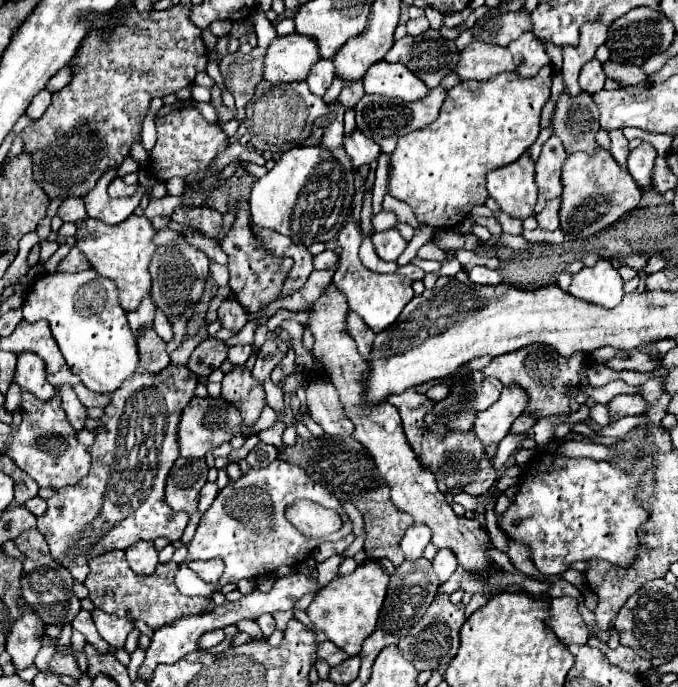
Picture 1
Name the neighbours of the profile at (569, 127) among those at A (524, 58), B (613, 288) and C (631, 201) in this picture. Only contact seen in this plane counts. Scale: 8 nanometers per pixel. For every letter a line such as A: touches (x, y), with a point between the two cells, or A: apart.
A: apart
B: apart
C: touches (584, 152)

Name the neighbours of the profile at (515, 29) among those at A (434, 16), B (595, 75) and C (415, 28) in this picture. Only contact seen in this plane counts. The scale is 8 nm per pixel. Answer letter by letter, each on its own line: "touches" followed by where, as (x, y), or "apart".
A: apart
B: apart
C: apart

